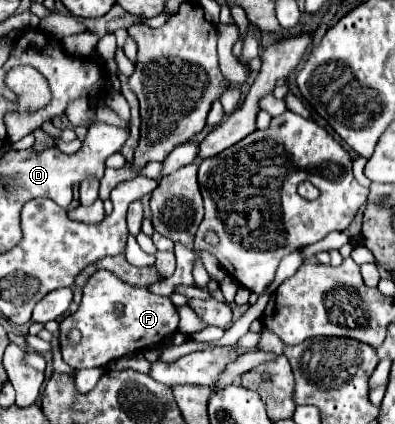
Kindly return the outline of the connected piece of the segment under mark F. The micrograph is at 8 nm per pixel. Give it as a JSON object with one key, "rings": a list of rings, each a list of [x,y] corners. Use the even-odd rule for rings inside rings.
{"rings":[[[97,271],[83,289],[79,309],[61,321],[61,355],[63,361],[73,369],[105,367],[127,353],[161,345],[167,335],[177,329],[177,325],[179,315],[169,297],[155,295],[147,287],[131,287],[117,275],[111,275],[111,271]],[[115,303],[125,305],[121,315],[115,313]],[[71,329],[81,333],[81,341],[75,345],[69,343]]]}

